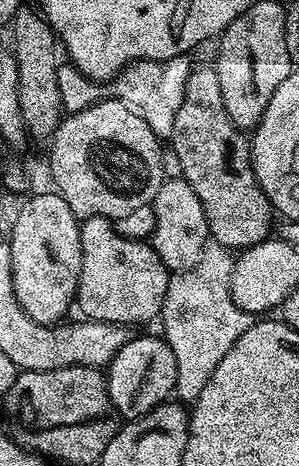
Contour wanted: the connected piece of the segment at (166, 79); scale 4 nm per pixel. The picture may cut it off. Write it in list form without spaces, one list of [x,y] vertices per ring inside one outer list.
[[[175,56],[165,60],[136,60],[127,64],[117,76],[110,81],[111,99],[128,104],[143,118],[146,126],[154,130],[158,138],[171,137],[174,130],[174,117],[178,114],[178,106],[182,106],[182,98],[186,94],[186,82],[194,67],[188,56]]]

